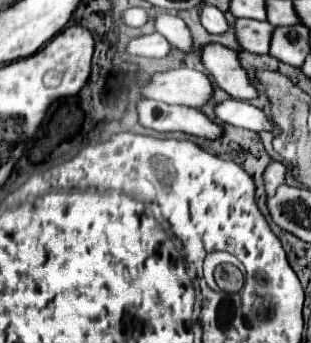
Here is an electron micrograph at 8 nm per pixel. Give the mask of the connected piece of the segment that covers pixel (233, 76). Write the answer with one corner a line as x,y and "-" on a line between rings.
219,43
205,45
201,53
203,65
213,73
217,85
225,89
233,99
255,99
259,93
243,69
237,51
225,49

